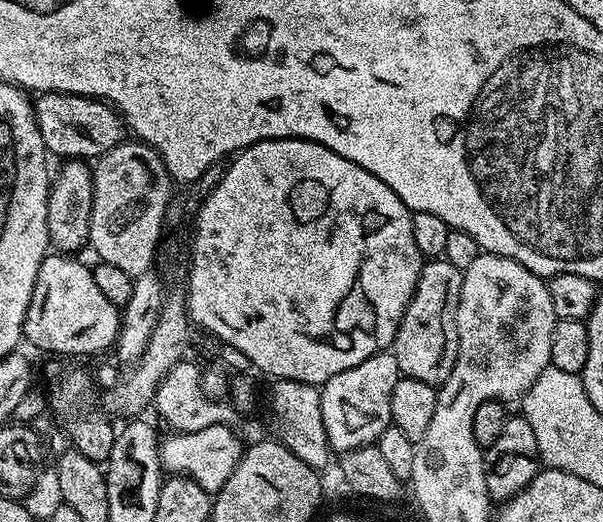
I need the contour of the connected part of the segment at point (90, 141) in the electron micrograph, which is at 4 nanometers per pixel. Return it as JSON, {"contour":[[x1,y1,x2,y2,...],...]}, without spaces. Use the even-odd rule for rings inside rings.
{"contour":[[65,92,41,93,33,103,36,125,47,151,61,159,96,160,126,138,123,117,105,101]]}

